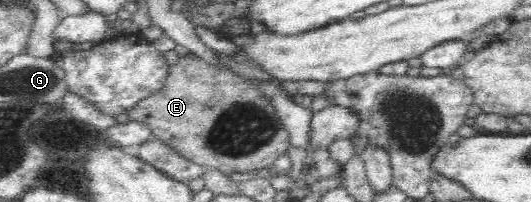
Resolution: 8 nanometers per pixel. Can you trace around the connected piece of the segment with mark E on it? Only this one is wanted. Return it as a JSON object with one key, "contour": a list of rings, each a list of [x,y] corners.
{"contour":[[[189,53],[168,68],[165,84],[157,94],[143,98],[127,112],[129,121],[148,124],[153,138],[165,142],[167,147],[187,161],[204,168],[215,168],[225,175],[251,174],[253,171],[271,168],[283,154],[287,154],[290,137],[277,119],[276,109],[270,105],[269,99],[248,82],[249,79],[235,74],[229,67],[211,66]]]}

